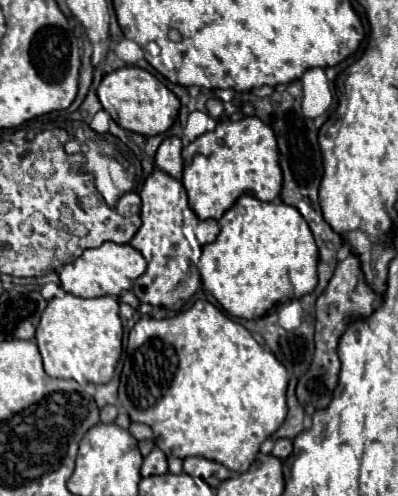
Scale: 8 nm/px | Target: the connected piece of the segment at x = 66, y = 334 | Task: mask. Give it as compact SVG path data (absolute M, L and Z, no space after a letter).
M71 293L49 301L47 309L41 315L37 335L35 335L35 343L37 343L41 357L43 357L45 373L49 377L79 379L79 373L81 373L85 381L95 383L95 385L111 381L115 365L121 355L121 339L123 339L123 327L121 327L121 319L119 319L119 303L115 297L83 299L83 297L75 297Z

